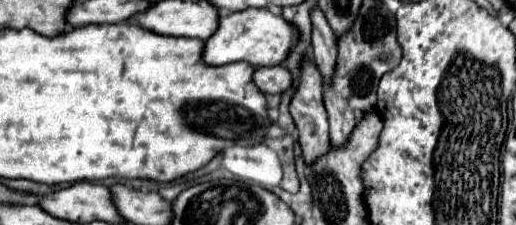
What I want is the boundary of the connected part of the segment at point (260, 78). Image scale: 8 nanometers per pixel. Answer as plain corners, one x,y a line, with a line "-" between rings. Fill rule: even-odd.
281,65
255,67
253,83
261,93
283,93
291,85
291,75

